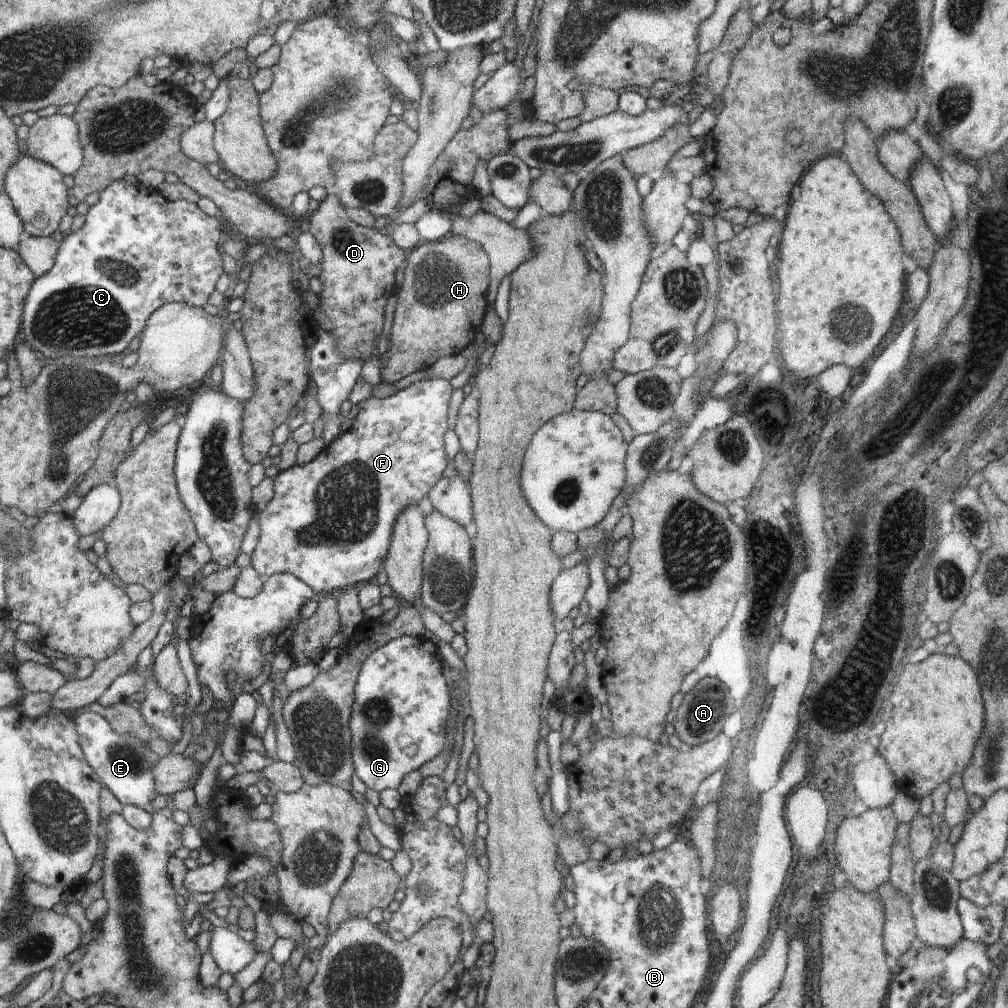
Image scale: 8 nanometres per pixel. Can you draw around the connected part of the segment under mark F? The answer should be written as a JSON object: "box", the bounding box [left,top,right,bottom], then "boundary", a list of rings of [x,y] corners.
{"box":[250,378,453,598],"boundary":[[[435,378],[417,381],[408,388],[398,391],[395,395],[383,399],[376,398],[371,394],[357,404],[359,412],[352,427],[340,433],[324,446],[322,452],[312,462],[305,465],[294,465],[273,477],[274,496],[259,514],[260,534],[257,538],[257,545],[250,555],[252,568],[256,569],[256,572],[264,579],[278,573],[294,575],[315,592],[316,598],[324,594],[331,594],[336,588],[358,587],[374,581],[380,566],[383,565],[387,557],[393,535],[393,526],[399,518],[399,514],[409,507],[418,506],[418,502],[427,496],[448,466],[450,460],[448,460],[445,451],[444,435],[449,429],[446,420],[452,390],[453,388],[447,380]]]}

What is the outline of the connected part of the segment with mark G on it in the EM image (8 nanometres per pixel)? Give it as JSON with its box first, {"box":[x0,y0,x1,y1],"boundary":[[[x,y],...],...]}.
{"box":[349,635,450,792],"boundary":[[[404,635],[378,650],[372,651],[362,663],[353,686],[354,702],[350,715],[349,729],[351,755],[356,776],[368,788],[380,792],[384,789],[397,789],[403,778],[443,749],[446,738],[446,720],[450,716],[450,692],[446,678],[442,675],[441,654],[438,646],[424,636]]]}

